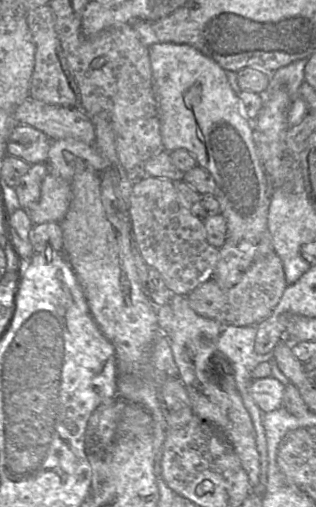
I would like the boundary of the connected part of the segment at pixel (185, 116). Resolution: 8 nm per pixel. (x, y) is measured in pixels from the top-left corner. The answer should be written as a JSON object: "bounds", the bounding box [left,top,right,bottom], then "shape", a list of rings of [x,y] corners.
{"bounds":[148,43,274,256],"shape":[[[156,43],[148,47],[148,54],[164,150],[187,150],[212,175],[216,183],[213,195],[226,220],[229,240],[254,243],[257,256],[274,251],[267,227],[267,174],[253,140],[252,121],[244,114],[225,70],[185,44]]]}

